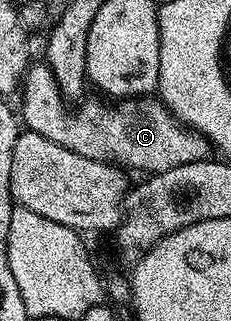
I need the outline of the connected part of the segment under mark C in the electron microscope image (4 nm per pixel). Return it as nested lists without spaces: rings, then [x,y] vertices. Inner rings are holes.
[[[44,61],[34,62],[25,72],[24,91],[25,100],[21,103],[21,109],[19,108],[24,126],[47,137],[47,141],[55,141],[88,159],[98,159],[100,163],[110,162],[125,169],[134,167],[137,171],[145,171],[141,173],[156,173],[210,158],[209,140],[196,130],[182,125],[160,98],[133,97],[128,101],[118,102],[121,103],[118,107],[113,101],[89,99],[78,111],[69,115],[57,80],[53,78],[48,63]]]

